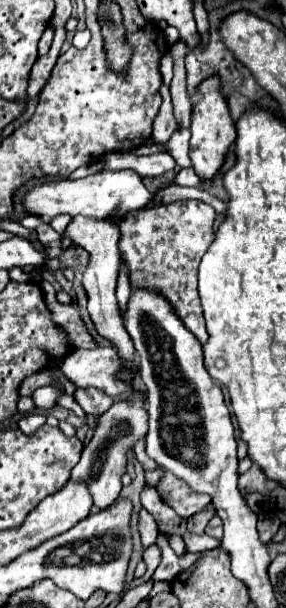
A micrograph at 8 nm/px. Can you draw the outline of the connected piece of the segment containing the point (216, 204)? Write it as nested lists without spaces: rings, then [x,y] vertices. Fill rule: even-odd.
[[[178,185],[168,186],[157,192],[154,199],[145,206],[151,208],[159,204],[170,204],[179,200],[197,199],[210,204],[216,213],[224,213],[227,210],[227,203],[223,202],[202,190],[199,187],[182,187]]]

